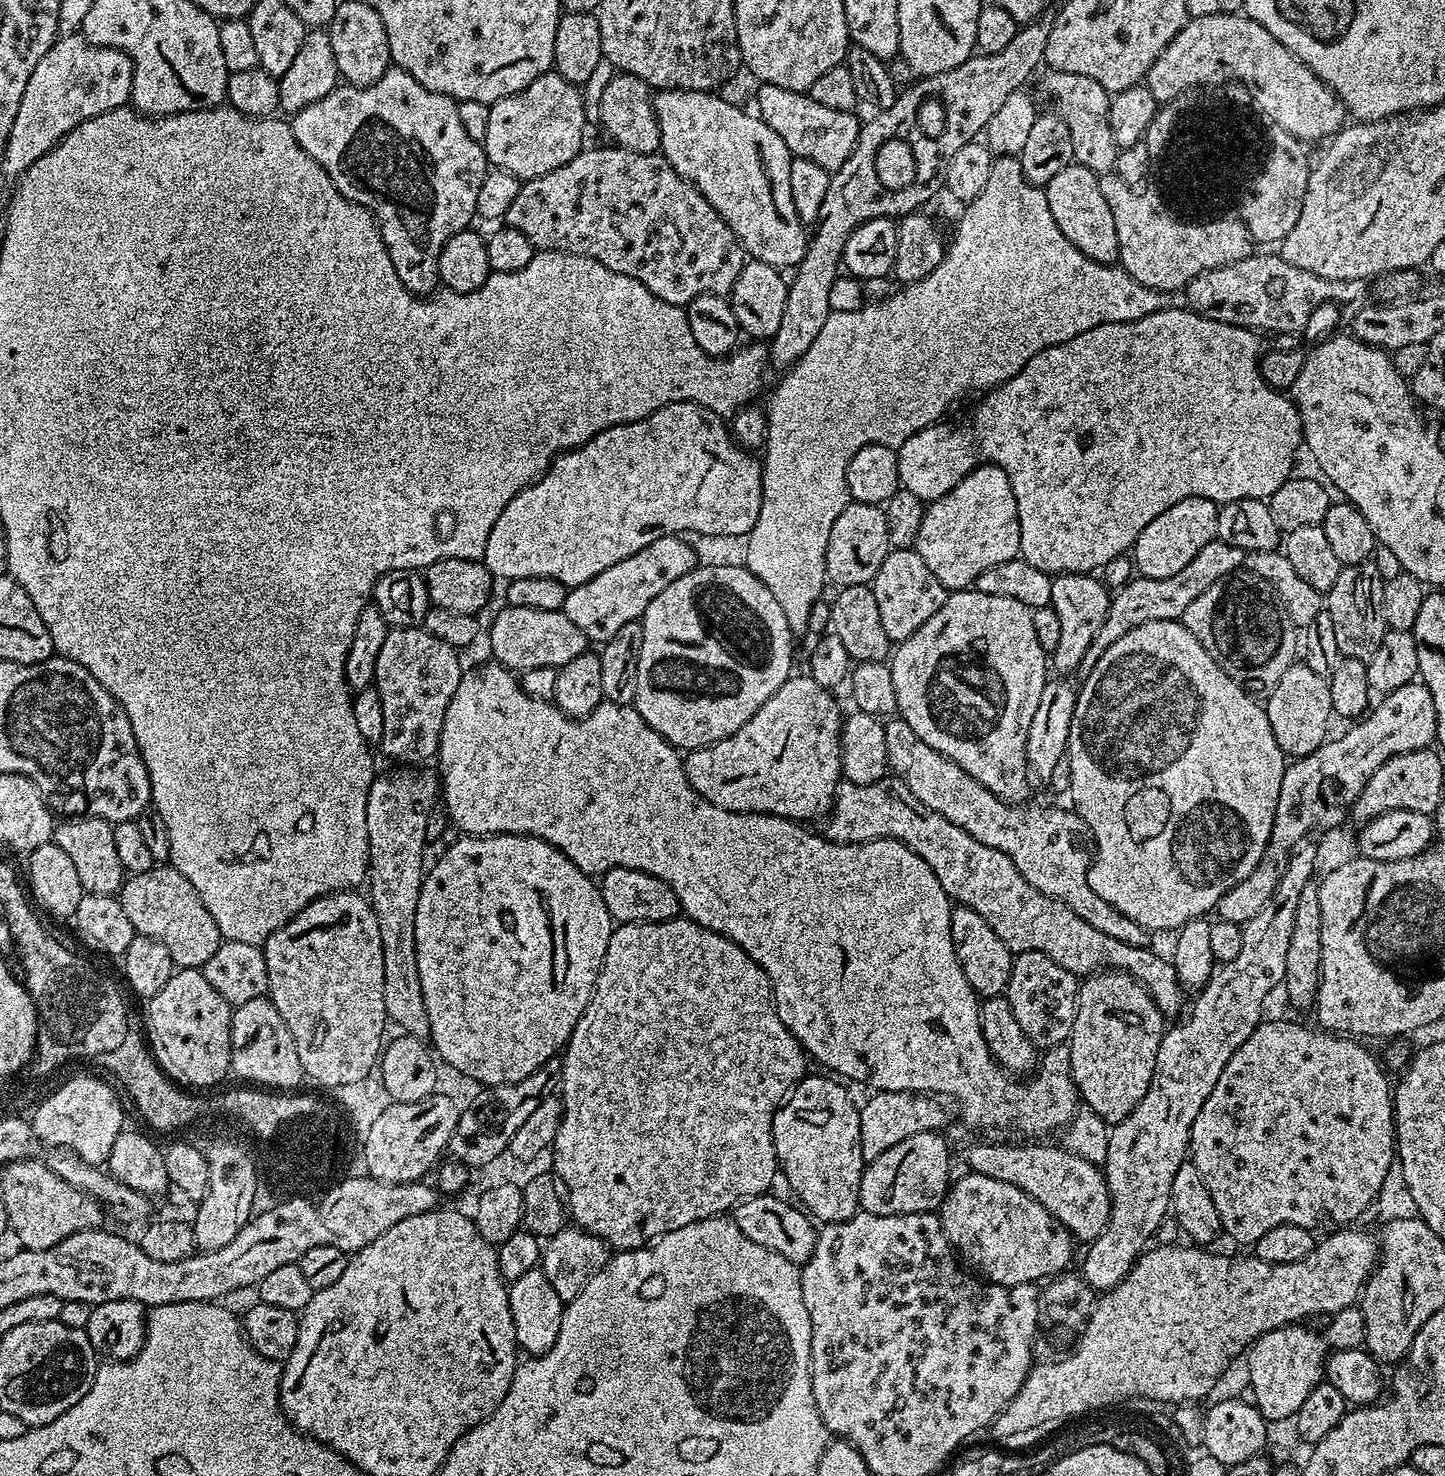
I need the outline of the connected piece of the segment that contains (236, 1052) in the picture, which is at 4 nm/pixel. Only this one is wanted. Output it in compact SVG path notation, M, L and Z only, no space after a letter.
M267 996L242 1002L233 1008L230 1026L232 1043L231 1071L241 1076L241 1081L252 1086L263 1086L268 1090L292 1090L302 1080L302 1069L298 1062L298 1046L294 1046L294 1034L282 1022L282 1014Z

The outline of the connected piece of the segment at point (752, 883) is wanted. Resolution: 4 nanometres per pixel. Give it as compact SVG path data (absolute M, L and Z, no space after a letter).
M495 662L472 668L461 675L458 690L450 698L446 718L442 722L440 750L438 753L439 791L448 811L449 821L460 827L461 833L469 836L494 836L501 832L519 832L521 836L533 836L550 842L578 870L599 878L611 868L629 868L662 878L674 890L680 903L680 911L687 919L704 928L722 934L732 940L746 953L772 982L772 999L778 1018L794 1034L801 1048L809 1057L825 1064L829 1073L845 1081L857 1080L869 1084L876 1092L915 1092L949 1096L960 1103L960 1112L968 1124L976 1128L1013 1128L1024 1138L1044 1138L1047 1132L1063 1129L1072 1120L1078 1107L1076 1083L1070 1066L1070 1050L1063 1043L1047 1049L1039 1057L1038 1067L1027 1082L1017 1083L1009 1073L997 1065L996 1059L986 1046L980 1029L980 1006L975 990L966 982L966 974L956 957L954 942L950 938L950 918L953 901L948 899L942 882L934 878L934 870L897 840L874 840L870 844L836 844L824 839L823 835L807 832L803 823L787 820L781 816L763 816L761 812L731 812L722 810L706 798L697 797L690 778L686 778L684 756L673 748L670 741L662 738L638 714L632 704L609 704L602 702L583 719L567 716L552 700L539 700L521 686L519 679L504 665Z

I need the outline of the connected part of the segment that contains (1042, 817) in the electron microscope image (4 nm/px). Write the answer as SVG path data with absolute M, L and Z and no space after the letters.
M889 719L884 729L891 775L910 786L910 794L914 794L922 806L930 806L930 810L954 822L954 826L964 828L966 834L982 842L982 846L1002 850L1034 890L1042 890L1042 894L1070 906L1070 910L1074 910L1082 922L1090 922L1094 930L1102 930L1102 934L1110 934L1110 938L1118 938L1118 942L1126 942L1135 948L1143 948L1149 943L1149 929L1138 926L1138 922L1126 918L1122 910L1110 906L1110 902L1098 898L1098 894L1090 890L1090 836L1087 831L1076 829L1085 827L1079 812L1067 812L1064 808L1024 808L1028 806L998 798L986 790L982 782L970 778L962 766L926 746L905 720Z

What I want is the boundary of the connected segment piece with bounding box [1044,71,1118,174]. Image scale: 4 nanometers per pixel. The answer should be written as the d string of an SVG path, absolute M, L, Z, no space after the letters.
M1049 71L1047 75L1048 77L1044 80L1044 88L1048 92L1052 92L1053 98L1060 103L1058 115L1064 119L1070 130L1073 161L1086 166L1091 172L1097 174L1113 171L1118 149L1113 140L1108 117L1110 93L1102 86L1098 86L1098 82L1094 82L1094 78L1086 78L1086 74Z

